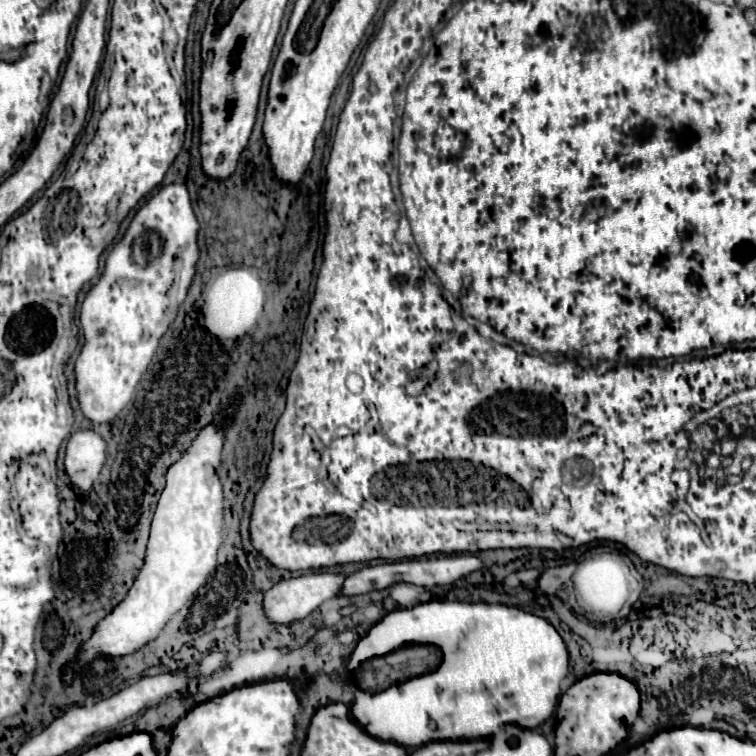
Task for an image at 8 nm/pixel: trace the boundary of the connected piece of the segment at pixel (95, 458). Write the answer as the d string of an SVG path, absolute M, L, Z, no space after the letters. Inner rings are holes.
M90 429L76 431L68 439L64 453L64 469L76 489L90 491L94 479L104 465L104 451L106 441Z

